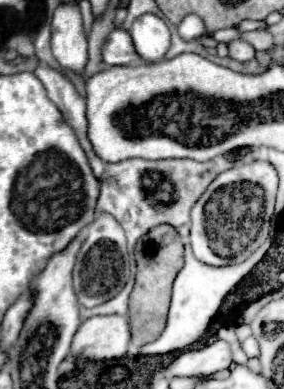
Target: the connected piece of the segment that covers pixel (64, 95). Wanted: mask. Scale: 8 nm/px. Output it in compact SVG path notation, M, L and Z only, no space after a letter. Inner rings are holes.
M40 63L34 69L34 75L42 81L48 97L58 105L66 123L76 129L78 139L80 139L80 143L90 159L94 175L102 177L104 163L94 155L94 151L90 151L90 141L86 139L86 101L84 101L84 97L76 91L74 83L60 69L54 69L54 67L48 67L46 63Z

